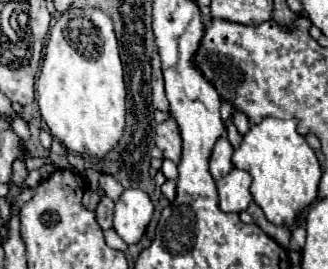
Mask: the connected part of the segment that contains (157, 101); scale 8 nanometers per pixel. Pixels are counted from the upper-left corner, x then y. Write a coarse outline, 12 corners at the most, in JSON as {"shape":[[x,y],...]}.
{"shape":[[158,52],[152,54],[152,106],[170,108]]}

